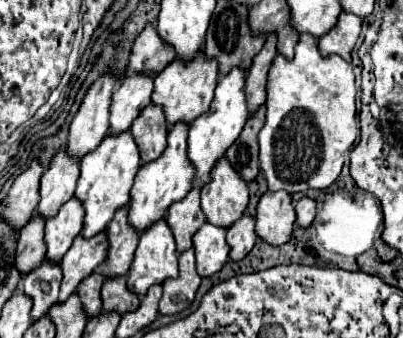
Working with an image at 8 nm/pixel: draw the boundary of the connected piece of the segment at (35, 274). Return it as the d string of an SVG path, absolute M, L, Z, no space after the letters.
M43 261L43 265L35 271L31 271L25 277L23 293L31 297L31 321L37 321L39 317L45 317L51 305L57 303L59 293L59 281L61 281L61 267L51 265L49 261Z

